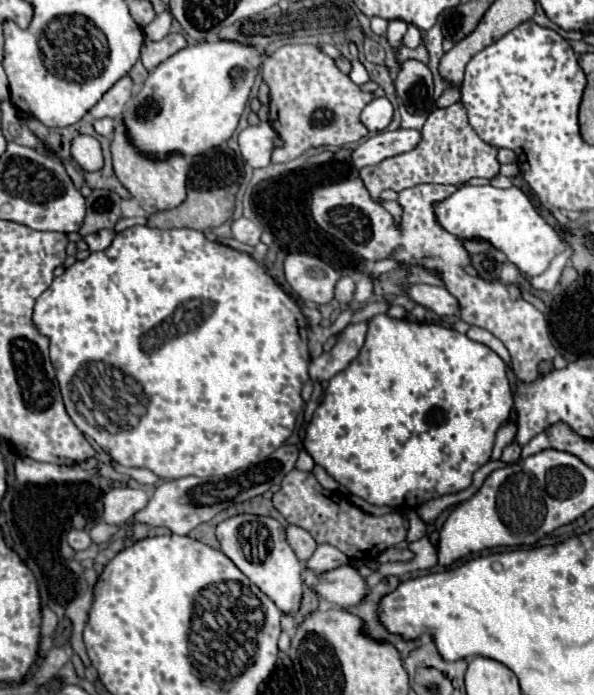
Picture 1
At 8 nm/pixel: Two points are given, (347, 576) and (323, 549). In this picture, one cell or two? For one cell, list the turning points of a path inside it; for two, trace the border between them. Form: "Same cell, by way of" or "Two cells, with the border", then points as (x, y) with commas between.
Two cells, with the border (305, 567), (310, 568), (316, 574), (321, 574), (322, 572), (350, 564)

